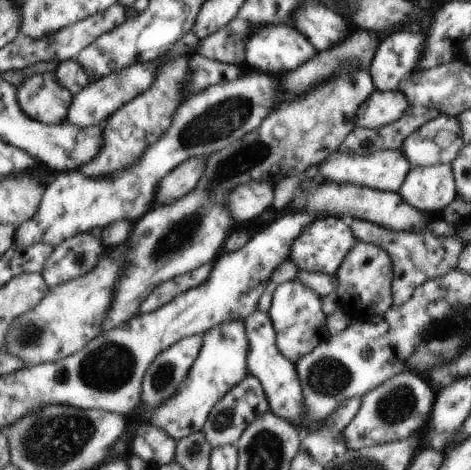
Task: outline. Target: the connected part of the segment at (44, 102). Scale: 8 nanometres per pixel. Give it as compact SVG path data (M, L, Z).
M55 72L26 77L17 88L21 108L34 120L47 124L66 122L74 95L58 82Z

